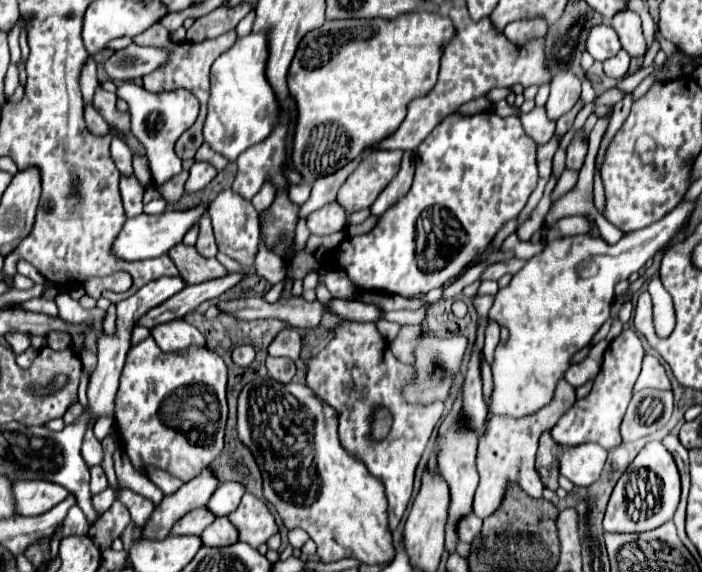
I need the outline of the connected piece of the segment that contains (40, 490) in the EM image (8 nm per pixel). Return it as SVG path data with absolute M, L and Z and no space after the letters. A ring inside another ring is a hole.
M23 480L15 482L13 486L19 516L39 516L51 510L55 504L63 502L67 494L69 492L65 488L47 480Z

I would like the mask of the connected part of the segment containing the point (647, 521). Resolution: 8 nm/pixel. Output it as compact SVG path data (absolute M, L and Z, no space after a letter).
M649 442L631 462L627 472L619 478L605 512L603 528L607 532L653 530L673 518L679 504L679 496L681 496L681 482L673 456L661 442Z

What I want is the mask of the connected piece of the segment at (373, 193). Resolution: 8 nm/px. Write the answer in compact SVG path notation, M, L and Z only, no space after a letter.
M373 150L363 156L359 168L355 168L337 192L337 204L345 208L347 216L369 208L377 200L385 184L399 170L401 156L401 150Z

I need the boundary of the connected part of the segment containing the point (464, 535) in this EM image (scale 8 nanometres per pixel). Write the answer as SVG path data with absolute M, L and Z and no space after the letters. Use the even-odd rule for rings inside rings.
M471 512L471 514L467 514L467 516L463 516L459 520L459 524L457 524L457 536L463 542L471 542L479 534L479 528L481 528L481 520Z

